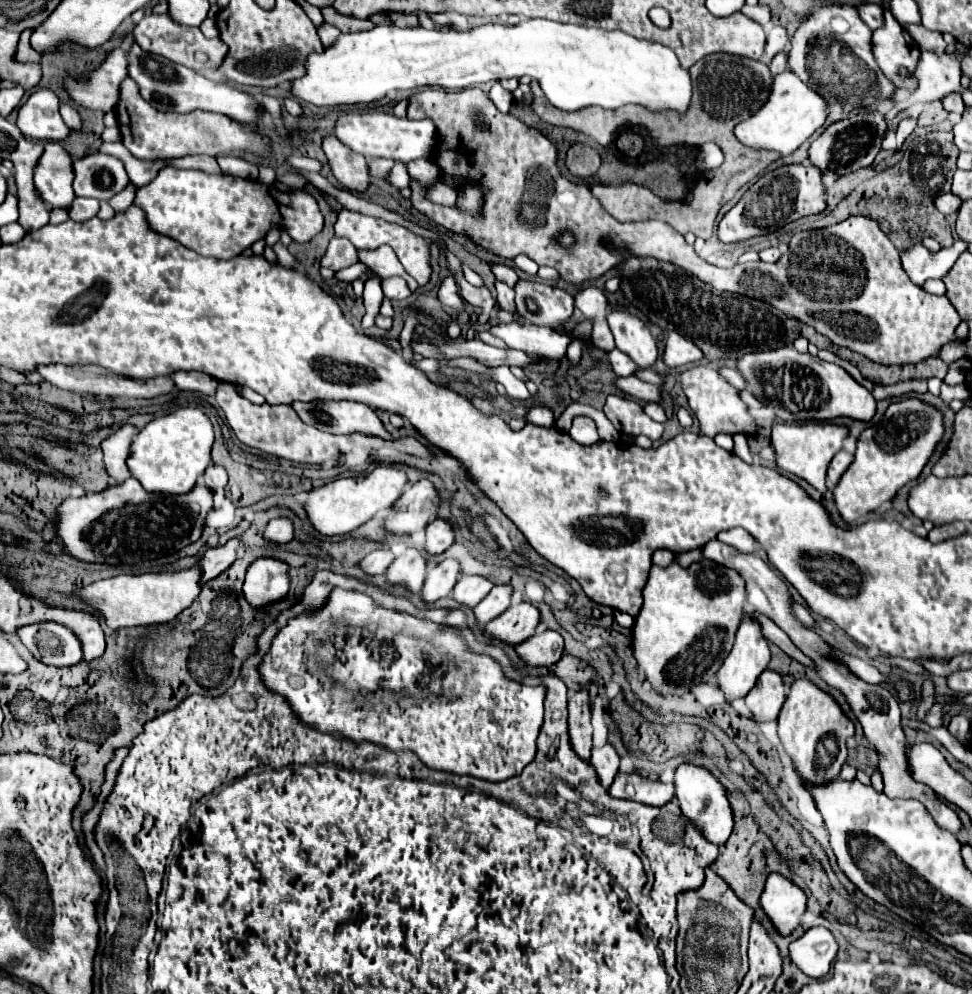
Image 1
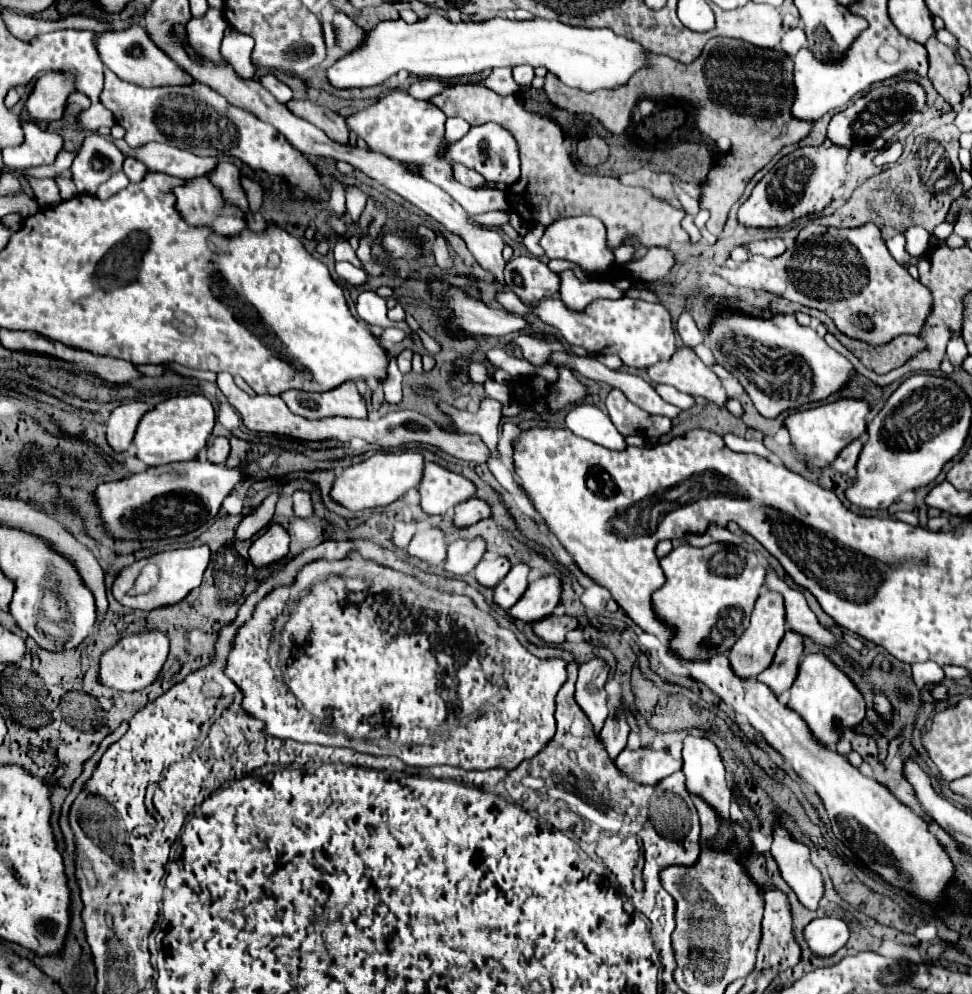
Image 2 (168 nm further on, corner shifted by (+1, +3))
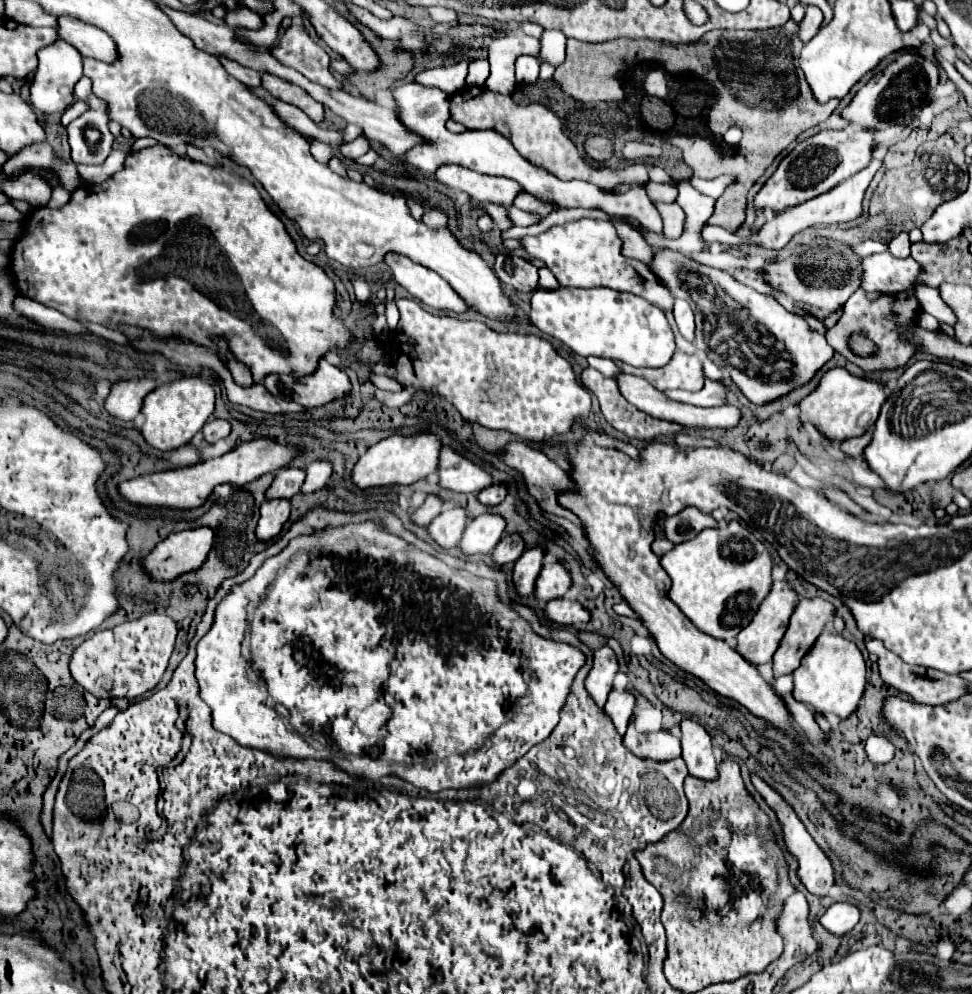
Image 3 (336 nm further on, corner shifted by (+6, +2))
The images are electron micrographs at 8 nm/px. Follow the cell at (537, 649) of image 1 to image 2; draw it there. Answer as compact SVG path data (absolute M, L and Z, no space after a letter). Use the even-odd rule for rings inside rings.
M549 615L535 623L535 633L551 645L559 645L565 641L565 635L571 629L577 629L577 619L571 615Z

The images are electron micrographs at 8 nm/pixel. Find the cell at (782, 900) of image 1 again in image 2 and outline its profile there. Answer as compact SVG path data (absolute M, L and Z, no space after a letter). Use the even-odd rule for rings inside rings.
M777 823L773 829L773 845L771 855L775 857L783 879L797 893L799 901L815 911L825 891L821 871L811 863L811 847L795 841L791 833Z

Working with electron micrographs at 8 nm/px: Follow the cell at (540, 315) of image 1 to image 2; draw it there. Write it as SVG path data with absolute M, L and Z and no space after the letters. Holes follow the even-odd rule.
M517 255L505 263L505 285L527 305L559 291L559 277L533 255Z

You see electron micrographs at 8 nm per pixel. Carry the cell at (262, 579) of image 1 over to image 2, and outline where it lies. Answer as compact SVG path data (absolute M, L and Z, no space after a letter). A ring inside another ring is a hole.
M271 523L267 531L251 543L249 549L255 567L281 561L287 553L289 553L289 533L279 523Z

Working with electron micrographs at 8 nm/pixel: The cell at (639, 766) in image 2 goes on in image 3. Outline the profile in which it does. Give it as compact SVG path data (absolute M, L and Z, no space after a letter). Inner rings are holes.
M630 722L628 732L624 736L624 746L640 758L652 758L656 762L670 762L680 756L680 738L674 734L660 730L652 734L638 734L634 722Z

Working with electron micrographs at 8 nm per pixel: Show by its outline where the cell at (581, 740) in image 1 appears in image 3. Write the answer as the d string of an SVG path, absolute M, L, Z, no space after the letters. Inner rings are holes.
M602 646L594 652L592 668L584 680L584 688L588 690L590 698L596 702L598 708L604 708L604 702L612 690L614 674L618 672L618 662L614 652L608 646Z

